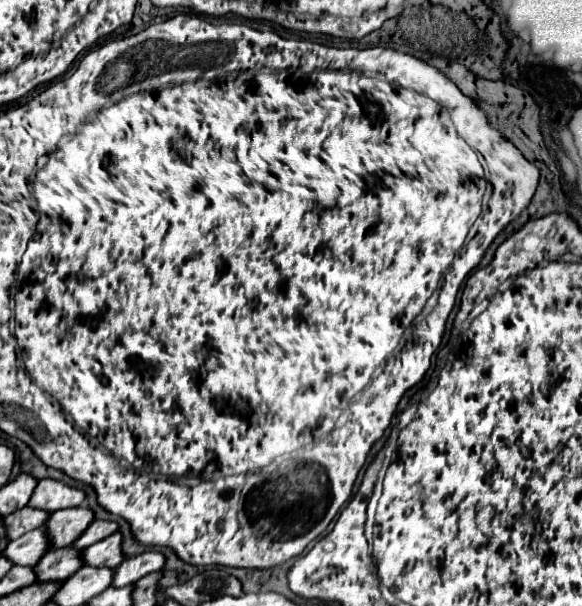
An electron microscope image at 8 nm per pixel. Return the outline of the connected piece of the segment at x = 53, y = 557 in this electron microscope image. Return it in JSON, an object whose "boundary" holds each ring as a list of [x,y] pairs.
{"boundary":[[[62,547],[62,549],[54,549],[48,551],[36,565],[34,565],[34,573],[36,573],[36,581],[66,581],[66,577],[70,577],[70,573],[76,573],[76,569],[82,567],[80,561],[80,551],[76,551],[74,547]]]}

